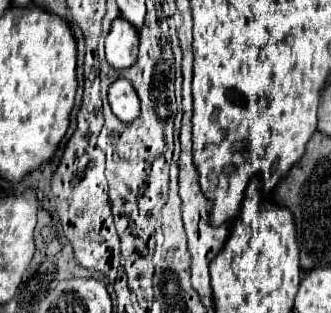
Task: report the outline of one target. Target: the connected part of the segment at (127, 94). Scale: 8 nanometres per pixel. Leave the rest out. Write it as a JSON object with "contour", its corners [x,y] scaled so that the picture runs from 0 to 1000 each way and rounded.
{"contour":[[[353,249],[329,275],[329,332],[366,390],[396,390],[420,371],[420,313],[384,249]]]}

